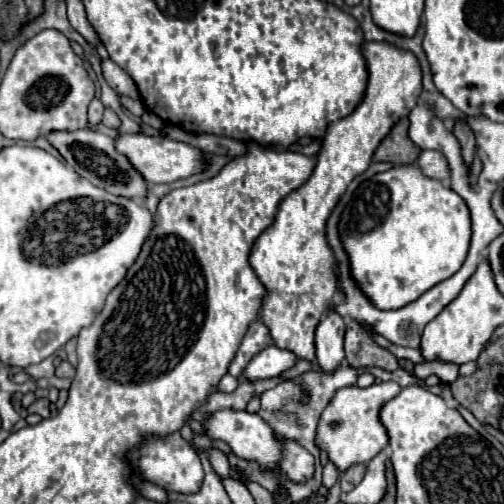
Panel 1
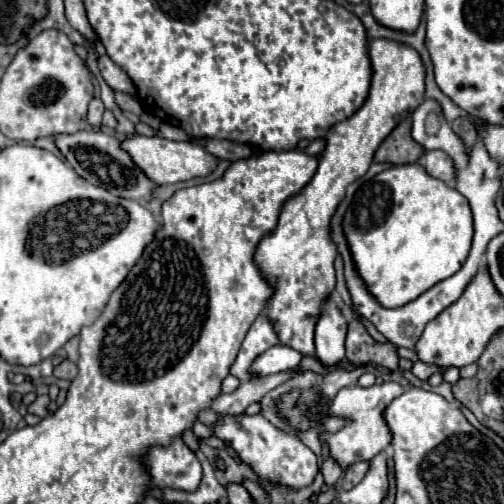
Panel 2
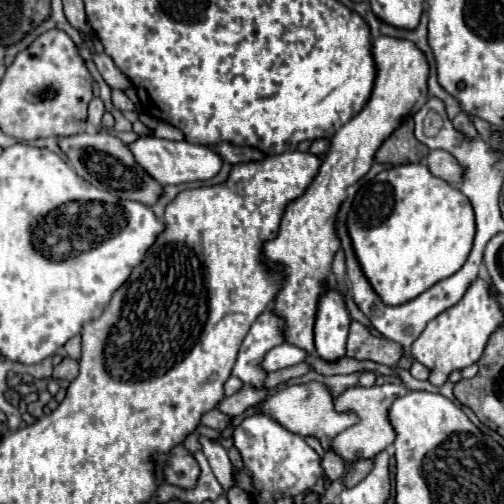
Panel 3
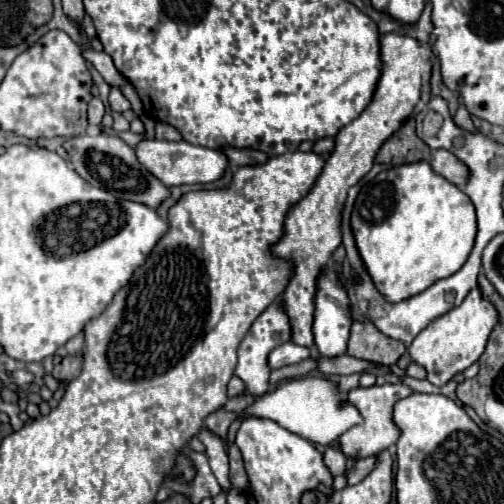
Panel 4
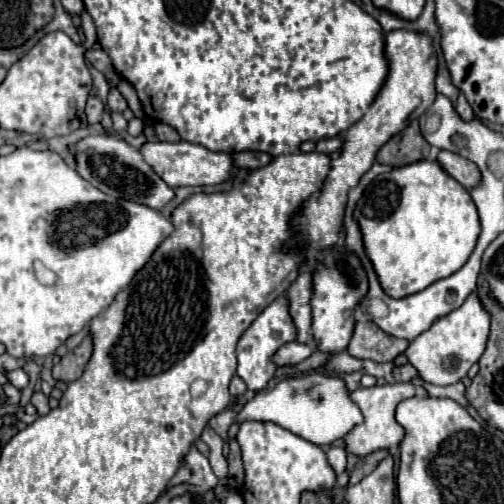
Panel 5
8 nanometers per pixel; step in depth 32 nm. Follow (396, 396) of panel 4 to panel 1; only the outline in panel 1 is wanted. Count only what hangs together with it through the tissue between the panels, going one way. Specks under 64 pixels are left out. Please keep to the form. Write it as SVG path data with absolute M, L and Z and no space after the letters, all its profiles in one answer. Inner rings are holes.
M382 382L382 384L372 384L368 388L358 388L358 386L348 386L340 388L326 410L322 412L322 418L318 422L318 434L316 442L322 450L328 452L328 460L338 466L340 472L348 470L352 464L366 464L370 462L386 444L388 444L388 432L384 424L380 422L380 410L382 406L392 400L394 396L400 394L400 384L396 382ZM336 422L338 426L330 426Z

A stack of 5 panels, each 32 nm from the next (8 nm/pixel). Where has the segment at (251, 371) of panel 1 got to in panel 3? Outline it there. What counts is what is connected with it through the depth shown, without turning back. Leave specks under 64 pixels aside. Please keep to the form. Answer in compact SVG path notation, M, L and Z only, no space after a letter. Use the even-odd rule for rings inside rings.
M284 342L284 344L272 348L272 350L266 354L266 358L264 358L264 362L262 362L262 368L264 368L266 372L276 372L276 370L282 370L282 368L300 364L306 356L308 356L306 350Z

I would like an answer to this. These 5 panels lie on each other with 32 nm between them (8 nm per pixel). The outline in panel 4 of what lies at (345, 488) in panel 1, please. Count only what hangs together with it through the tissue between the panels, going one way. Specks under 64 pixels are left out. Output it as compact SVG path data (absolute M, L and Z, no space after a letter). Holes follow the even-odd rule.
M368 456L368 458L360 458L360 460L356 460L356 464L348 470L348 484L352 486L352 484L358 484L360 480L364 480L372 470L374 470L374 466L376 466L376 460L378 460L378 456Z

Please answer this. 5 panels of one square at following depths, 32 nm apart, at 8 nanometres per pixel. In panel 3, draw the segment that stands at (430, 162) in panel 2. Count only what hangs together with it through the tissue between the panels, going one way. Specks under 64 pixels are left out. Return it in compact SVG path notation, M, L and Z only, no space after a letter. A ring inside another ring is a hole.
M432 150L424 162L426 162L426 166L430 168L430 172L434 176L450 182L452 186L460 186L462 184L464 168L456 162L456 158L450 152L446 152L446 150Z

